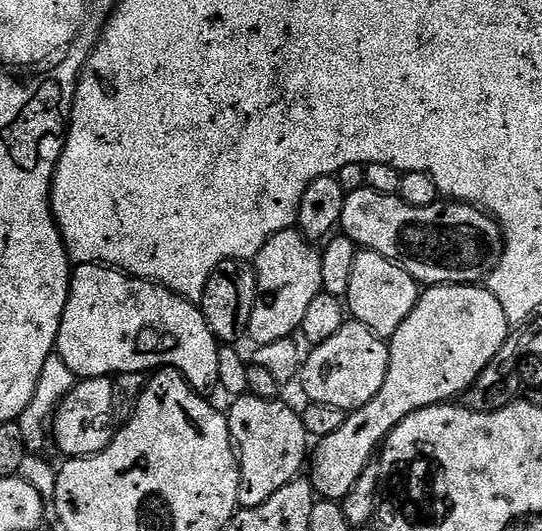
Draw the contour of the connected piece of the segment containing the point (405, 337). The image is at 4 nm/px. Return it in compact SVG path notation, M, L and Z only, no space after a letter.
M439 284L427 287L419 295L412 314L408 314L408 318L400 322L400 330L396 330L396 334L388 342L388 378L384 378L380 394L376 394L376 398L372 398L372 402L364 407L349 413L344 426L340 426L336 434L328 434L328 438L313 445L312 455L308 460L308 479L315 493L321 499L341 502L352 490L352 486L356 486L356 478L360 478L360 474L364 474L366 467L375 459L386 435L404 418L408 418L408 414L461 397L490 365L492 358L496 358L496 354L508 343L511 339L510 332L512 336L512 325L504 314L504 306L496 302L489 287L477 284Z

